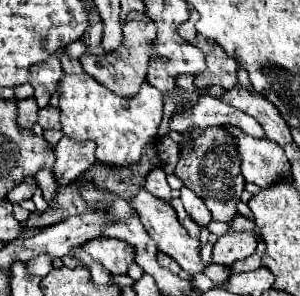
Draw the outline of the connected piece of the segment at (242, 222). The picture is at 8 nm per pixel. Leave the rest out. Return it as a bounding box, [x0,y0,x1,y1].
[230,215,260,241]

